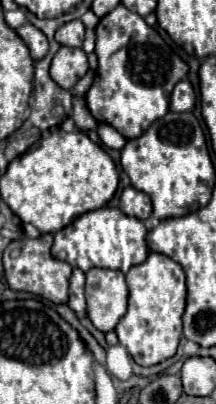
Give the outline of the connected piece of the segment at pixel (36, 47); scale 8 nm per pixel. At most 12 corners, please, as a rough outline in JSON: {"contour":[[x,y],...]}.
{"contour":[[34,25],[18,27],[34,61],[48,53],[46,35]]}

